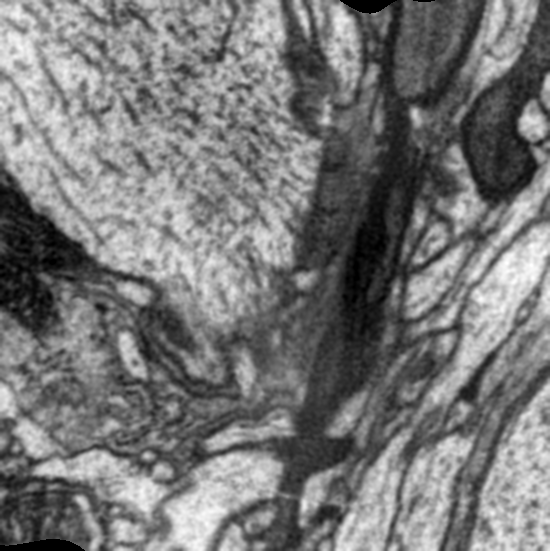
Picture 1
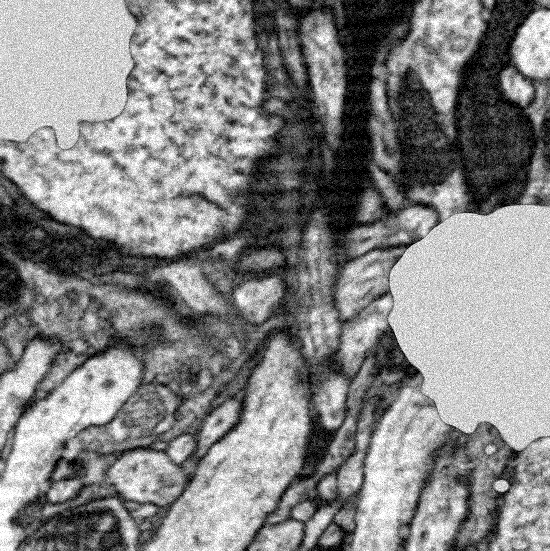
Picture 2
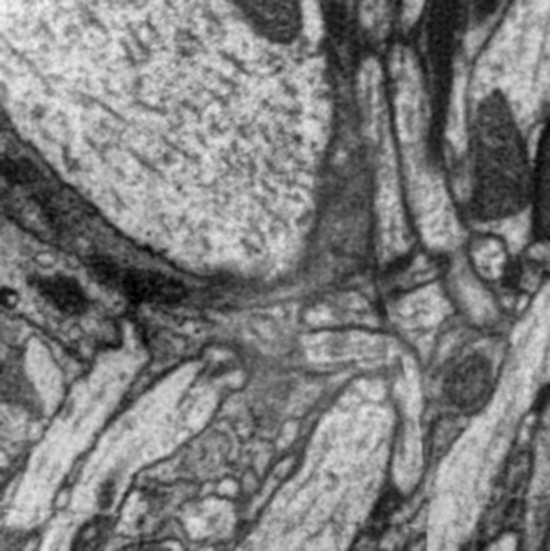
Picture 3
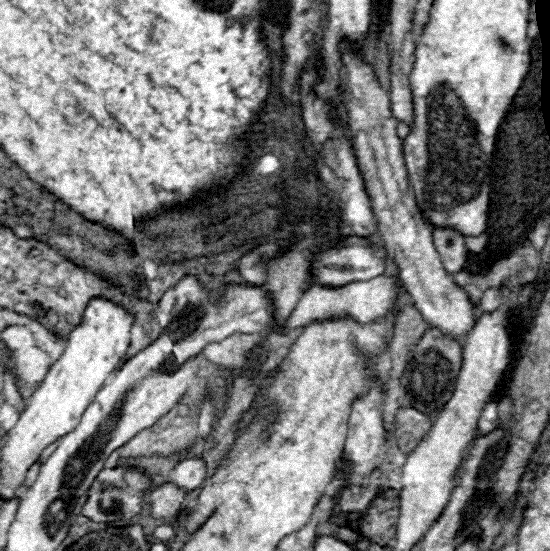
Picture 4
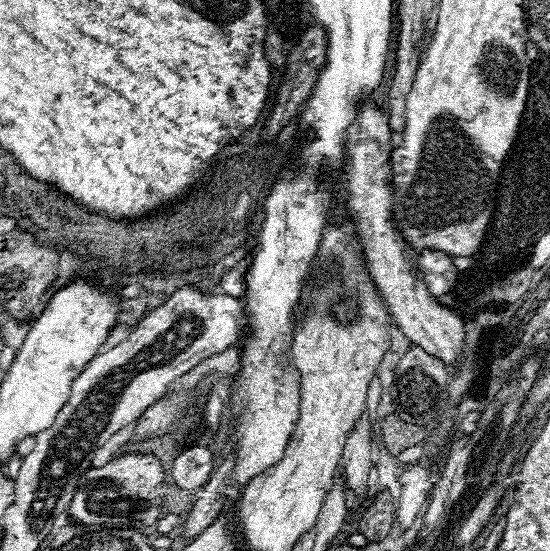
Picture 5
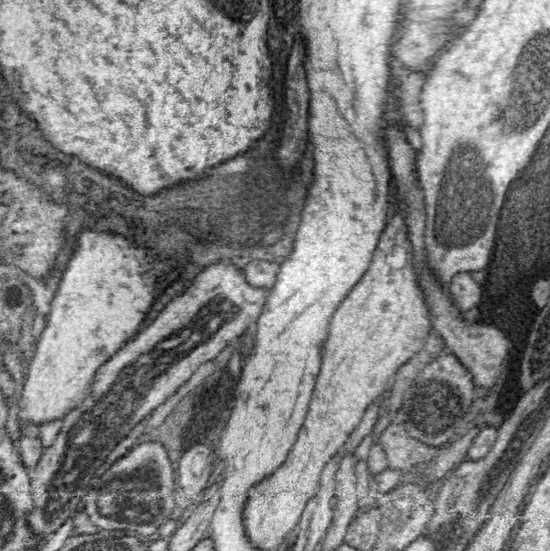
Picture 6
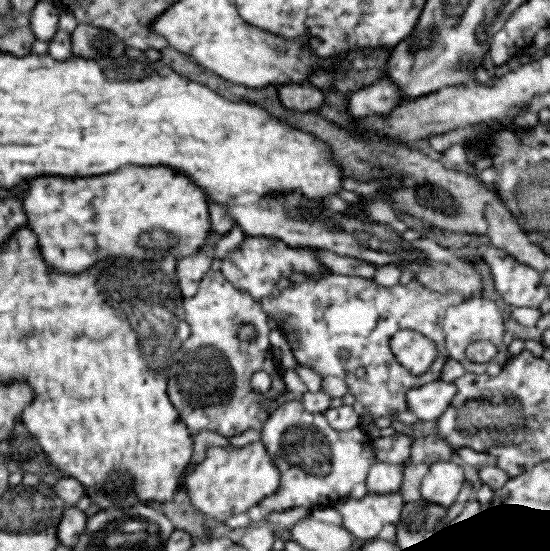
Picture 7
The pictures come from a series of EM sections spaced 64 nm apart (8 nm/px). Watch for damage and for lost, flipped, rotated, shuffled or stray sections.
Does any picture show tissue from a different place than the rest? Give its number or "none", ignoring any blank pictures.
7

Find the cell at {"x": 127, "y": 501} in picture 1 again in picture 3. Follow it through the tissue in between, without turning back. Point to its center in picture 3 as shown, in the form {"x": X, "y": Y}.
{"x": 205, "y": 518}

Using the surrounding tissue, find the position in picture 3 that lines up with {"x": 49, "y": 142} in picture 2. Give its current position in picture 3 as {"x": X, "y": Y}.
{"x": 132, "y": 179}

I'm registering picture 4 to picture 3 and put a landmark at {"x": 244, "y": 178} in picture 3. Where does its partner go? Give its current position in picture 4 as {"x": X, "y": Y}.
{"x": 187, "y": 140}

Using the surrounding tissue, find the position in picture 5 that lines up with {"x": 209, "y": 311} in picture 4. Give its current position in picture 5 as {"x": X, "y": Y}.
{"x": 203, "y": 328}

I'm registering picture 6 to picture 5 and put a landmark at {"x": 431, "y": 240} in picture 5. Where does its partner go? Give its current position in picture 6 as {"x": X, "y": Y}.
{"x": 457, "y": 255}

